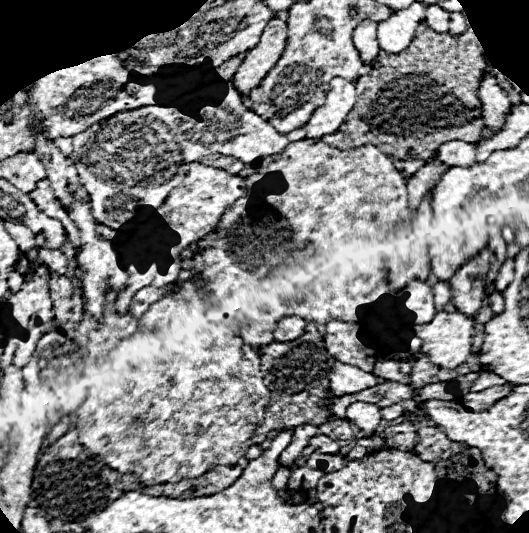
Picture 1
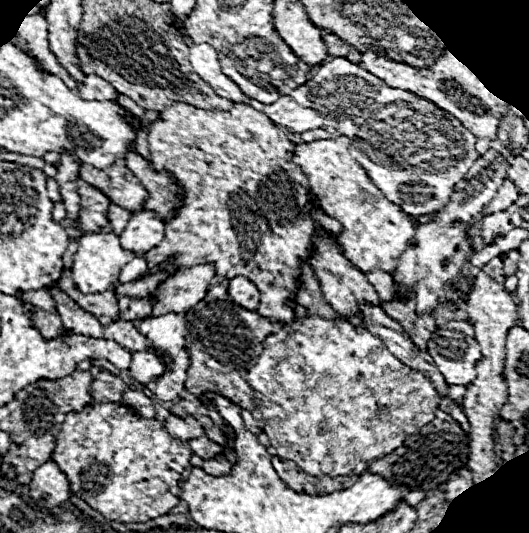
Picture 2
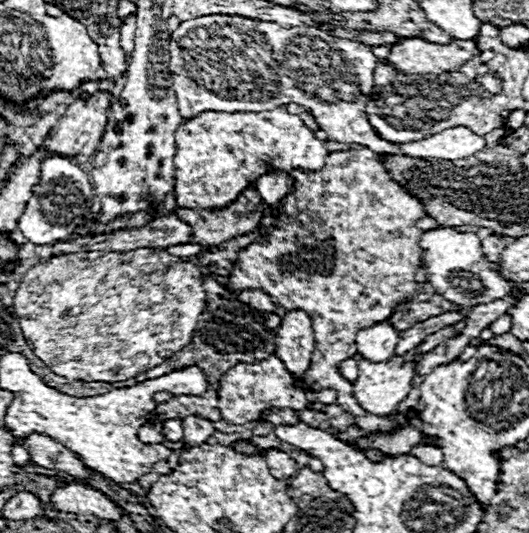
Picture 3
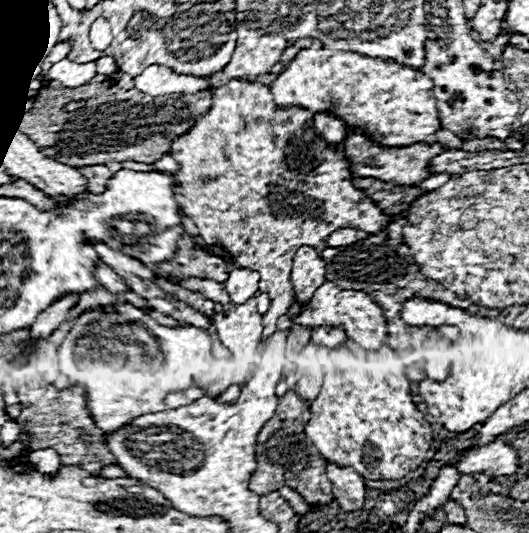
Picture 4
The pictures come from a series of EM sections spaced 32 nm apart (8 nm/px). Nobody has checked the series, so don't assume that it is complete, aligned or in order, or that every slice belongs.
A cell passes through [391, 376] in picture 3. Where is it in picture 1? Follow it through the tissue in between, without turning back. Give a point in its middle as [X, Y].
[448, 345]

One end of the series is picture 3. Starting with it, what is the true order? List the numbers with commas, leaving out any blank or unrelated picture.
3, 4, 2, 1

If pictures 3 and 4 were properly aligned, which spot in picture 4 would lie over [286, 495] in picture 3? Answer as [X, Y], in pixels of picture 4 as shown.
[311, 417]

